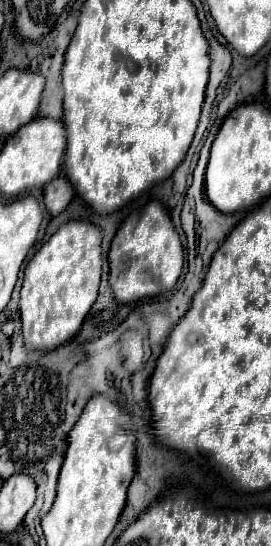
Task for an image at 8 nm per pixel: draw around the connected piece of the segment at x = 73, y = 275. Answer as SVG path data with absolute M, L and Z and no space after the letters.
M83 220L63 224L29 260L21 286L19 314L27 350L49 352L71 340L89 314L101 282L101 230Z

